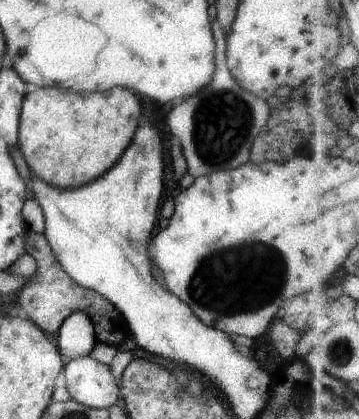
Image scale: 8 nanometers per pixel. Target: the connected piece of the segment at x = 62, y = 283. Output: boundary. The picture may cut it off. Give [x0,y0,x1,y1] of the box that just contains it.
[19,231,131,347]

